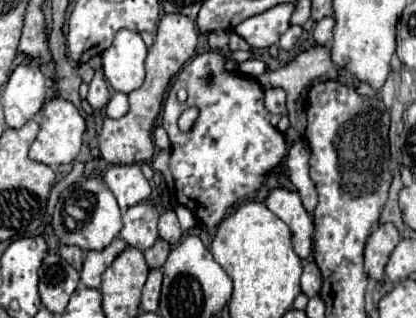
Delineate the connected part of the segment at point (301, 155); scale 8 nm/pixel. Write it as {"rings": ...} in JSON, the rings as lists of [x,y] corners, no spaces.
{"rings":[[[297,140],[289,154],[287,154],[287,168],[289,168],[289,178],[293,182],[293,186],[297,188],[301,200],[303,200],[303,206],[307,212],[313,212],[315,206],[317,206],[317,190],[315,190],[315,184],[309,176],[309,146],[305,140]]]}

